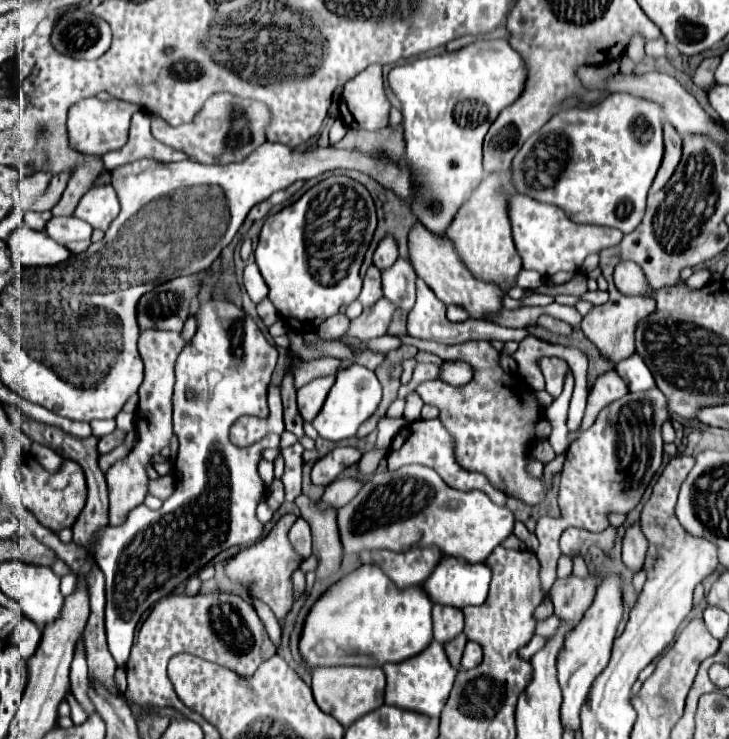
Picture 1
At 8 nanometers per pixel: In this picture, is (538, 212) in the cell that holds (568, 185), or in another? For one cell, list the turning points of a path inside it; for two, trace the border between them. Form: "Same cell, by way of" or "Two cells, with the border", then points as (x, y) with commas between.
Two cells, with the border (518, 192), (528, 195), (531, 199), (535, 199), (535, 201), (561, 207), (571, 218), (571, 221), (579, 222), (580, 224), (605, 226)

